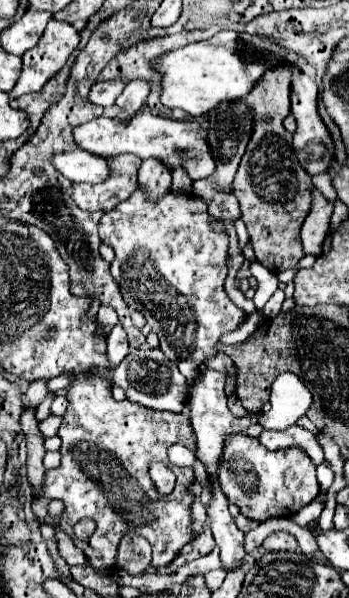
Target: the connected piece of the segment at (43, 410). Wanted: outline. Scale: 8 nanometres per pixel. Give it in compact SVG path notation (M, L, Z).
M48 393L44 402L36 409L35 418L38 422L46 419L50 413L50 405L56 396L53 393Z

